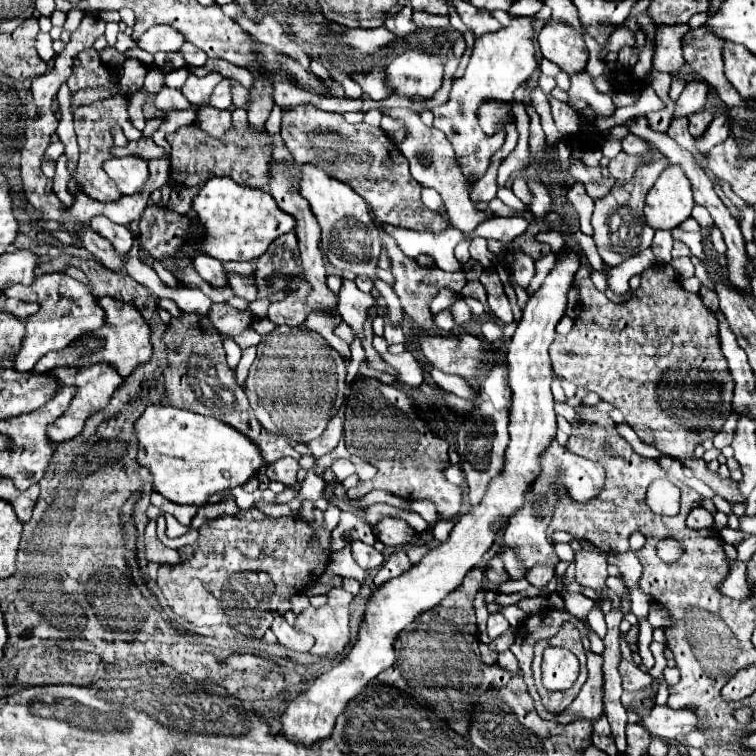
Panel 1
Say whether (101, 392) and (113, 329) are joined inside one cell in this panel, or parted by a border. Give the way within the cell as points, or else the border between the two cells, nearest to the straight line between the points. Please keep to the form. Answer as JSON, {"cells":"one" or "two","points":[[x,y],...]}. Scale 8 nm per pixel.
{"cells":"two","points":[[50,372],[62,366],[84,367],[102,363],[113,365],[119,372],[119,375],[126,378]]}

